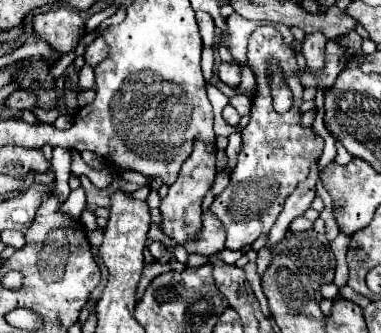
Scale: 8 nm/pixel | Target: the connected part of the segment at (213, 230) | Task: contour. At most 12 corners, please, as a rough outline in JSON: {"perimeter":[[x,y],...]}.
{"perimeter":[[209,190],[203,198],[203,230],[181,244],[187,254],[211,256],[225,248],[225,230],[213,214]]}

